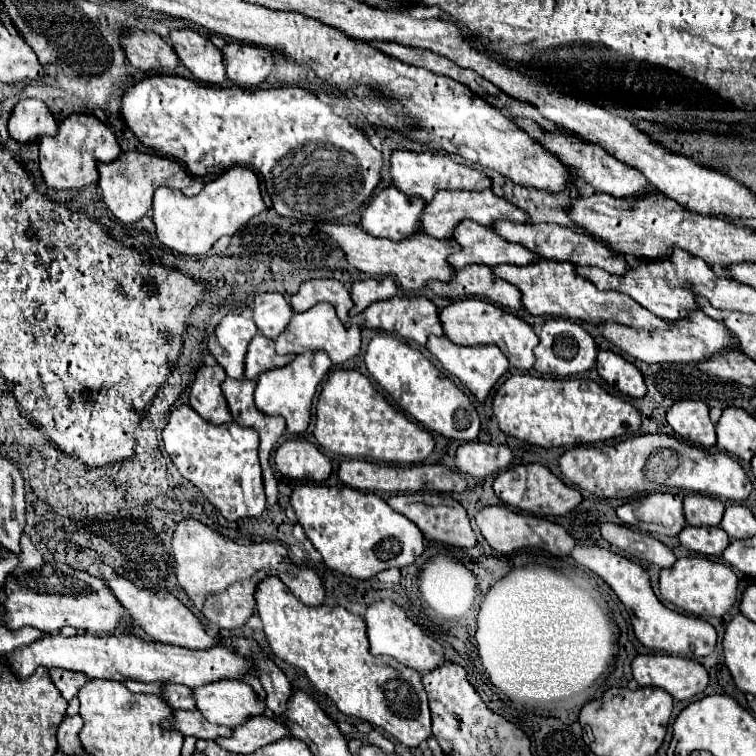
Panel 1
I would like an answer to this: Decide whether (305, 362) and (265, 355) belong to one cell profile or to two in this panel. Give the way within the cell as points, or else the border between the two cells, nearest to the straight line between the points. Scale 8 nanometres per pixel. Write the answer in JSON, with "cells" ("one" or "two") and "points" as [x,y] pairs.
{"cells":"two","points":[[257,380],[260,373],[265,373],[266,371],[291,363],[294,355]]}

